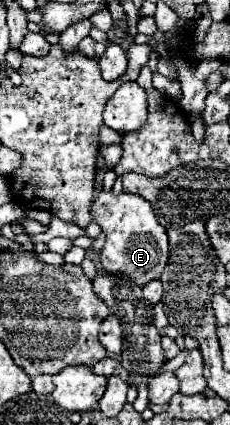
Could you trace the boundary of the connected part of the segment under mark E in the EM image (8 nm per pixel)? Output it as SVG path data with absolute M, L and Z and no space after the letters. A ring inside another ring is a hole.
M99 191L99 197L91 205L91 215L101 225L101 231L107 235L105 247L99 253L101 265L107 273L127 275L139 287L145 287L145 283L161 277L169 259L167 231L157 221L151 205L143 197Z

